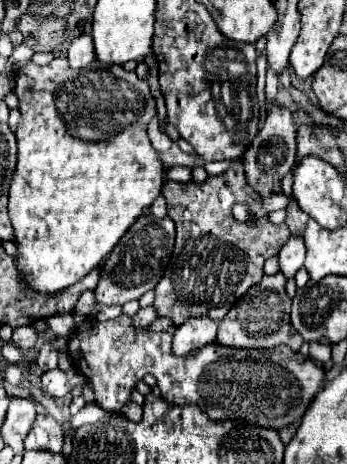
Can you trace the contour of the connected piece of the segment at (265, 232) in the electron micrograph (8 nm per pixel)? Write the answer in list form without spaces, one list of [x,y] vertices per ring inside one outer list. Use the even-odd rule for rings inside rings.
[[[234,164],[232,168],[228,168],[226,172],[222,172],[220,176],[208,176],[202,184],[196,184],[196,182],[172,182],[172,180],[170,180],[170,182],[164,184],[162,194],[164,194],[166,202],[168,202],[168,216],[170,216],[170,218],[174,220],[174,224],[176,224],[176,246],[174,246],[174,252],[172,252],[172,262],[170,262],[170,266],[168,266],[168,272],[162,276],[162,280],[160,280],[158,286],[156,286],[156,302],[154,302],[154,308],[156,308],[156,312],[158,312],[160,316],[170,318],[170,320],[174,322],[174,326],[184,324],[184,322],[186,322],[188,318],[192,318],[192,316],[208,316],[208,318],[220,322],[220,320],[226,316],[226,312],[236,304],[236,300],[238,300],[250,286],[254,286],[254,284],[258,284],[258,280],[262,280],[262,276],[264,276],[264,262],[266,262],[268,258],[276,256],[276,254],[282,250],[282,244],[286,244],[286,240],[290,238],[290,230],[286,228],[286,224],[276,226],[276,224],[272,224],[272,222],[268,220],[268,212],[266,212],[264,206],[262,206],[262,198],[260,198],[260,196],[248,186],[248,182],[246,182],[242,164]],[[236,202],[250,206],[252,214],[256,216],[256,222],[254,222],[254,224],[240,224],[240,222],[236,222],[236,220],[232,218],[232,206],[234,206]]]

